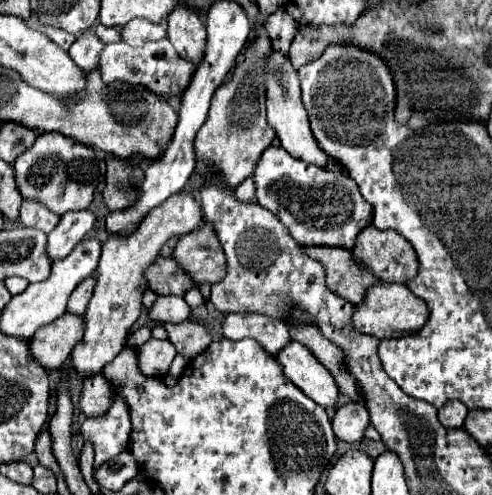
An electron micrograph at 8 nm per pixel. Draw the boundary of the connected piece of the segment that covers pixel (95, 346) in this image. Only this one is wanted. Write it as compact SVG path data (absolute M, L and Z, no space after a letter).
M178 192L170 196L170 200L154 208L132 236L126 236L124 240L118 236L108 238L108 242L102 246L96 288L84 314L84 336L70 354L72 368L80 380L100 374L104 364L114 360L118 352L126 346L126 336L140 316L142 294L148 288L144 280L144 270L156 260L164 242L172 236L184 236L192 232L200 226L200 222L202 212L196 198L190 192Z

